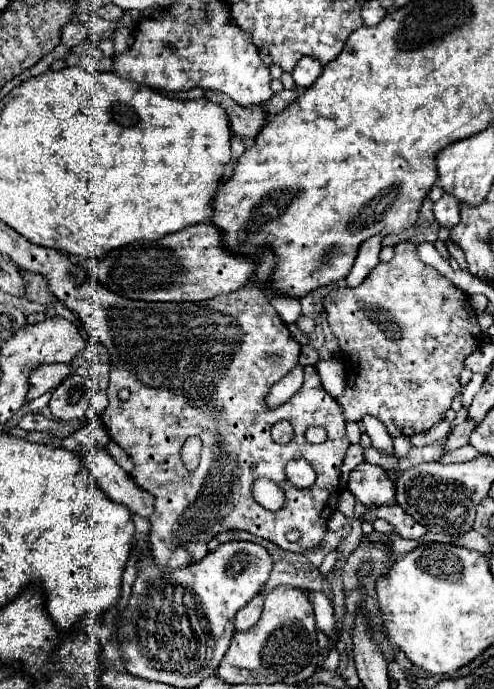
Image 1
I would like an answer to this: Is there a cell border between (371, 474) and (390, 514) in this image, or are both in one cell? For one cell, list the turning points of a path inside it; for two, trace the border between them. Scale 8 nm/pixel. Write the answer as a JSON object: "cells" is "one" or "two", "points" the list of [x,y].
{"cells":"two","points":[[370,509],[381,506],[392,506],[397,504]]}

